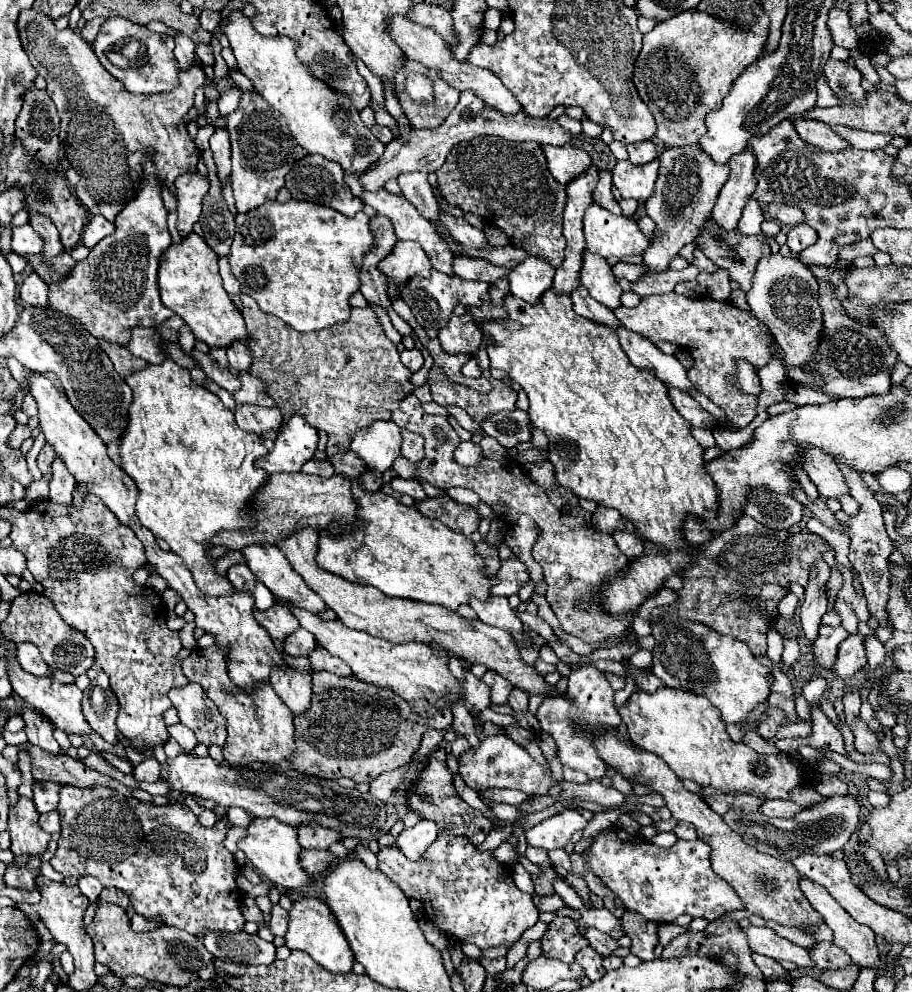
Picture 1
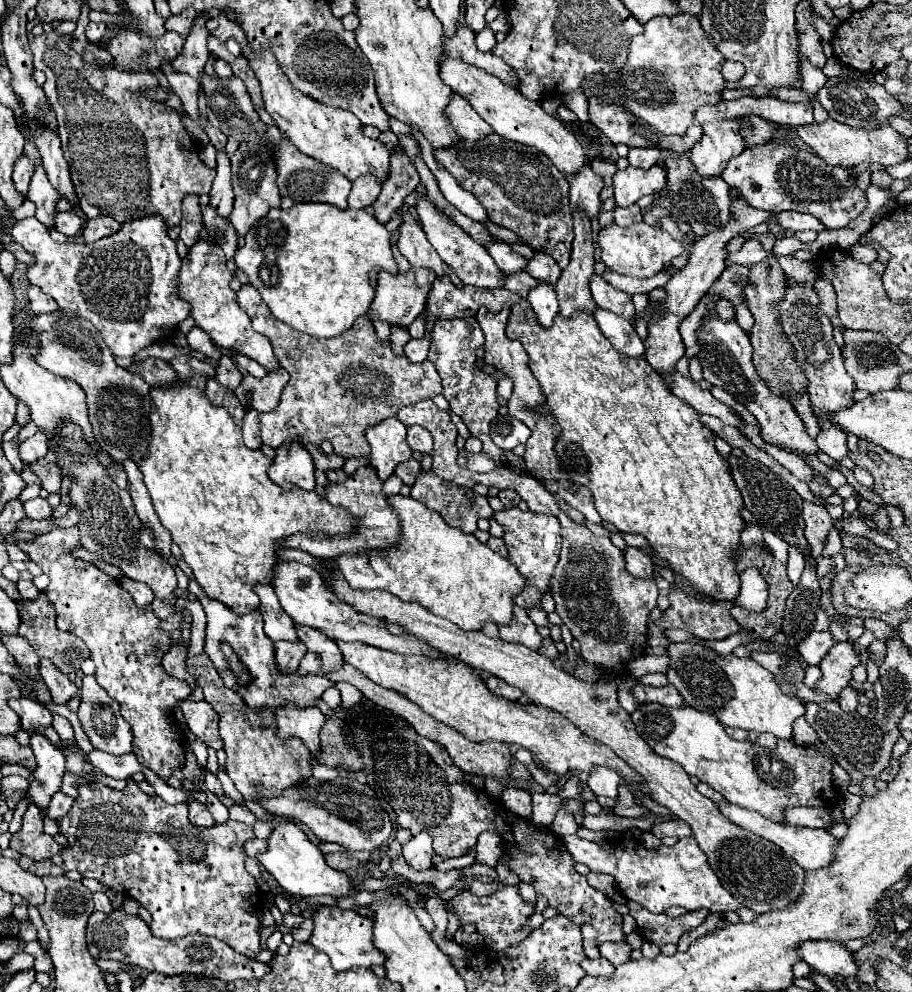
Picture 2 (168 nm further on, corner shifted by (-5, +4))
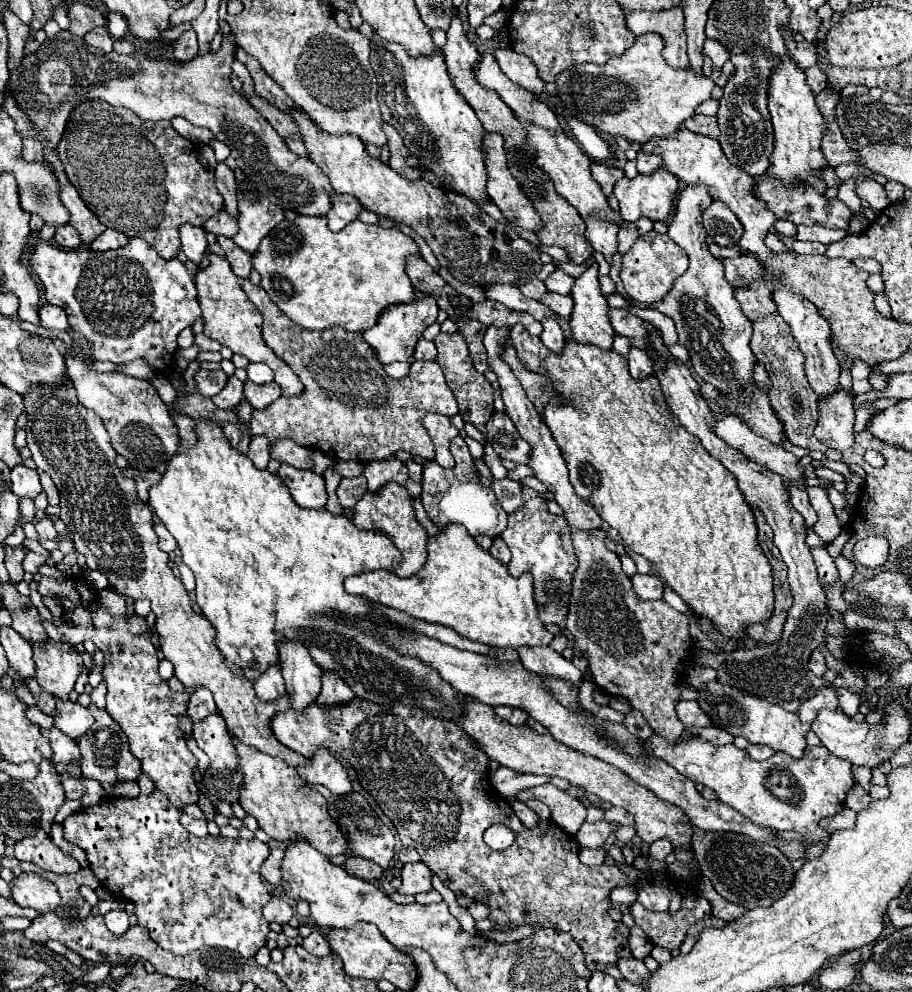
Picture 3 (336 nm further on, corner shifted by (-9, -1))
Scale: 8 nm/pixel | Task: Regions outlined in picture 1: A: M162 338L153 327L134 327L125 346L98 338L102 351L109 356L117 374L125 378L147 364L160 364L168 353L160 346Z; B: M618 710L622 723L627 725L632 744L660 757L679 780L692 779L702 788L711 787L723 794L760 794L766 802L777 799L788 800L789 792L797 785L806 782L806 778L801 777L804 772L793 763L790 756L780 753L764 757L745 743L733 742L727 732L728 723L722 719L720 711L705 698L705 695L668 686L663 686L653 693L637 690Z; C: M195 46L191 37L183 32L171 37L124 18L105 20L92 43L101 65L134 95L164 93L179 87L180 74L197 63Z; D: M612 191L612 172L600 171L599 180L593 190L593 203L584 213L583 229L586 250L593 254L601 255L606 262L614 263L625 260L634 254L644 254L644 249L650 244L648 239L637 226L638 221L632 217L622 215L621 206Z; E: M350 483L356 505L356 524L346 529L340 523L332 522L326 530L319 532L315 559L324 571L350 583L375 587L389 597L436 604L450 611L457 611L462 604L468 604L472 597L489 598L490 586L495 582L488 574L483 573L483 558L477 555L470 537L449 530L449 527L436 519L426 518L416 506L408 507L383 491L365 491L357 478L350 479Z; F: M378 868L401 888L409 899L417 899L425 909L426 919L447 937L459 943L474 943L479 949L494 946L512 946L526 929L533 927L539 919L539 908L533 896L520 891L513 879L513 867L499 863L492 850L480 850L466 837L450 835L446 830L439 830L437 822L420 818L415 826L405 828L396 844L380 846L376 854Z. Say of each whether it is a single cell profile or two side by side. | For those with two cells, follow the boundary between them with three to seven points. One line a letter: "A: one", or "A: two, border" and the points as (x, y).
A: two, border (124, 346), (136, 356), (147, 363)
B: one
C: two, border (173, 37), (173, 55), (182, 71)
D: two, border (593, 202), (598, 203), (615, 214), (621, 215)
E: one
F: two, border (440, 830), (423, 854), (414, 860), (406, 858), (396, 844)

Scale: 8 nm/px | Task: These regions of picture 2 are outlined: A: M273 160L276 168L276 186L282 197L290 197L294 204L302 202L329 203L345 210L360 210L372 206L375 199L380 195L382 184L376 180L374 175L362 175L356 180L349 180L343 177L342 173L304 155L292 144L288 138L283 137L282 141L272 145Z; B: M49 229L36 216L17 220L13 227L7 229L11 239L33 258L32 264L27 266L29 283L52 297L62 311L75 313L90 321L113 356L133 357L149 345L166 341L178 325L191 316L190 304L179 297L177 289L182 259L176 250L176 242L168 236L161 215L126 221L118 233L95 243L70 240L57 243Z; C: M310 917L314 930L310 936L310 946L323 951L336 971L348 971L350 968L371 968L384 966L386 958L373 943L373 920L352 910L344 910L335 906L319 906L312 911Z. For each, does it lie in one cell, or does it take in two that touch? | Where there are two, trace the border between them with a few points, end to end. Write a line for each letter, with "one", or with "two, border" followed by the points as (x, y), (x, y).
A: two, border (351, 180), (346, 200), (347, 208)
B: one
C: one

